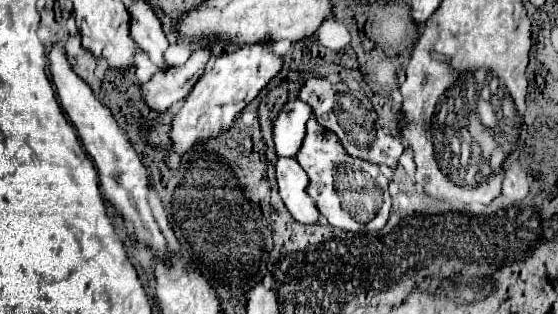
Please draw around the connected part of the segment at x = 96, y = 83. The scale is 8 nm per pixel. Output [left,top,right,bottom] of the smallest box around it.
[66,35,100,93]

